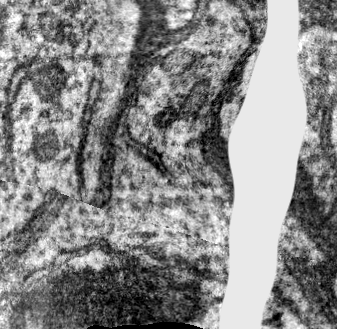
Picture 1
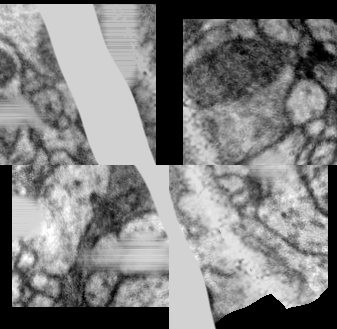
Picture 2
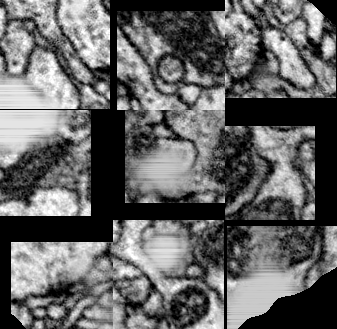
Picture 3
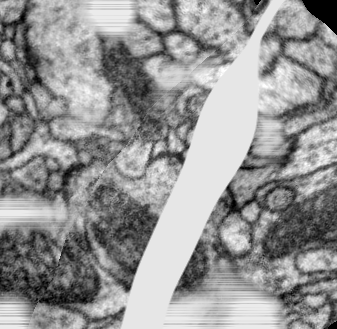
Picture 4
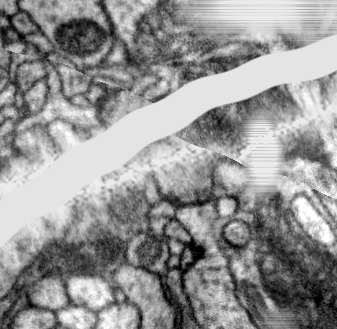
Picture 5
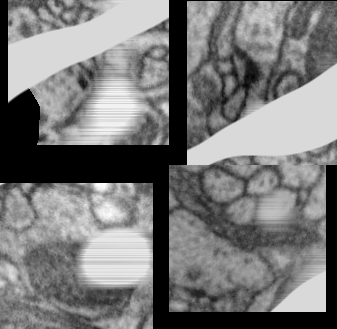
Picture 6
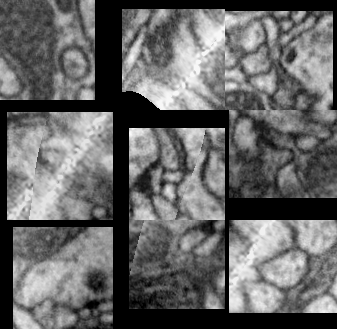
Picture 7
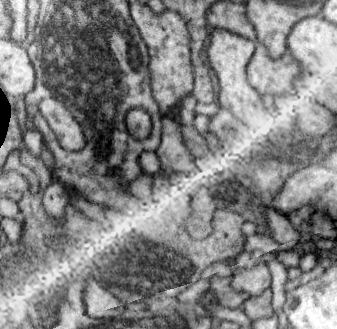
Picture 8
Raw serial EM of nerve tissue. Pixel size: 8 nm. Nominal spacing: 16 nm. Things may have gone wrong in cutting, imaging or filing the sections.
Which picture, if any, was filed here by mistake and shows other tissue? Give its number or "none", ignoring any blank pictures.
1

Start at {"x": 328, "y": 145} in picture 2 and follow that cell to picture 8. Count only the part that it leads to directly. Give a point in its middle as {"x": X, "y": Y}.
{"x": 138, "y": 126}

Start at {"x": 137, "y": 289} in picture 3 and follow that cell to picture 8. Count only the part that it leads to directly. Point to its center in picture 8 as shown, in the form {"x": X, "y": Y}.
{"x": 255, "y": 308}

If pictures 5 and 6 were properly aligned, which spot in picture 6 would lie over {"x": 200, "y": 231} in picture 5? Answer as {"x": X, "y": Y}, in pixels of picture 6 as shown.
{"x": 254, "y": 98}

